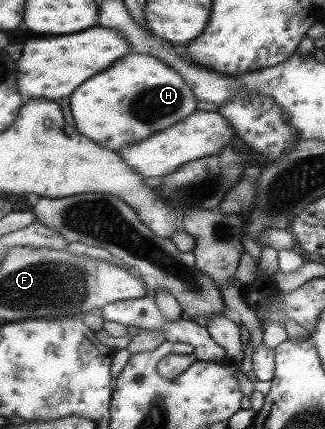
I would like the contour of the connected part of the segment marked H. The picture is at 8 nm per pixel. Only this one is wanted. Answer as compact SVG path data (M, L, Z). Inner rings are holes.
M132 53L118 59L110 71L94 75L86 87L78 87L70 95L70 109L78 131L110 151L140 142L196 111L196 95L182 75L168 67L162 59L148 53Z

